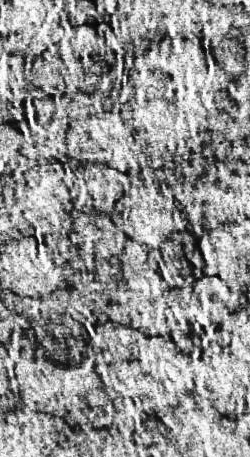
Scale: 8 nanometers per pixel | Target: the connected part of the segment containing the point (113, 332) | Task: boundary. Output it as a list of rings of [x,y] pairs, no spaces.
[[[103,320],[95,324],[89,338],[89,358],[101,388],[111,400],[117,396],[129,396],[147,416],[161,418],[175,408],[183,394],[197,390],[195,374],[199,374],[199,366],[191,358],[183,356],[171,338],[145,336],[139,330],[115,320]]]

